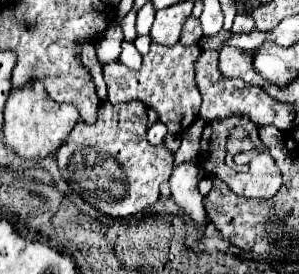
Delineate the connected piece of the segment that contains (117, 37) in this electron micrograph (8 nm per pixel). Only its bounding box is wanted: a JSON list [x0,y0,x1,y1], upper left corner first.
[97,22,123,62]

